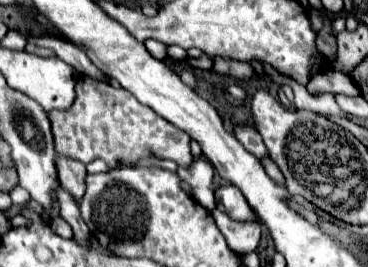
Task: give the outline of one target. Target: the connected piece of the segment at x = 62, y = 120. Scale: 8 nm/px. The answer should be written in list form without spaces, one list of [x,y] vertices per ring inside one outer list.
[[[79,76],[71,108],[51,110],[49,120],[55,136],[55,150],[83,164],[95,158],[101,158],[109,168],[135,168],[143,158],[167,158],[177,162],[179,168],[191,168],[193,164],[189,136],[183,130],[141,104],[131,92],[89,76]]]

